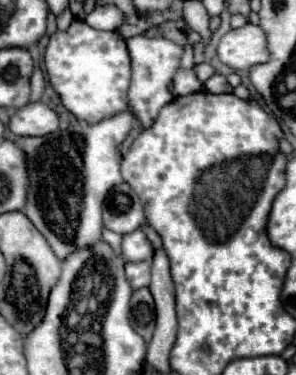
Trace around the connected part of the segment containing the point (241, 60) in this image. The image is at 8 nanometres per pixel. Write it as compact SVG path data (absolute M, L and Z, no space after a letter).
M253 24L229 30L217 46L217 56L233 70L249 70L253 64L261 64L269 58L265 32Z

